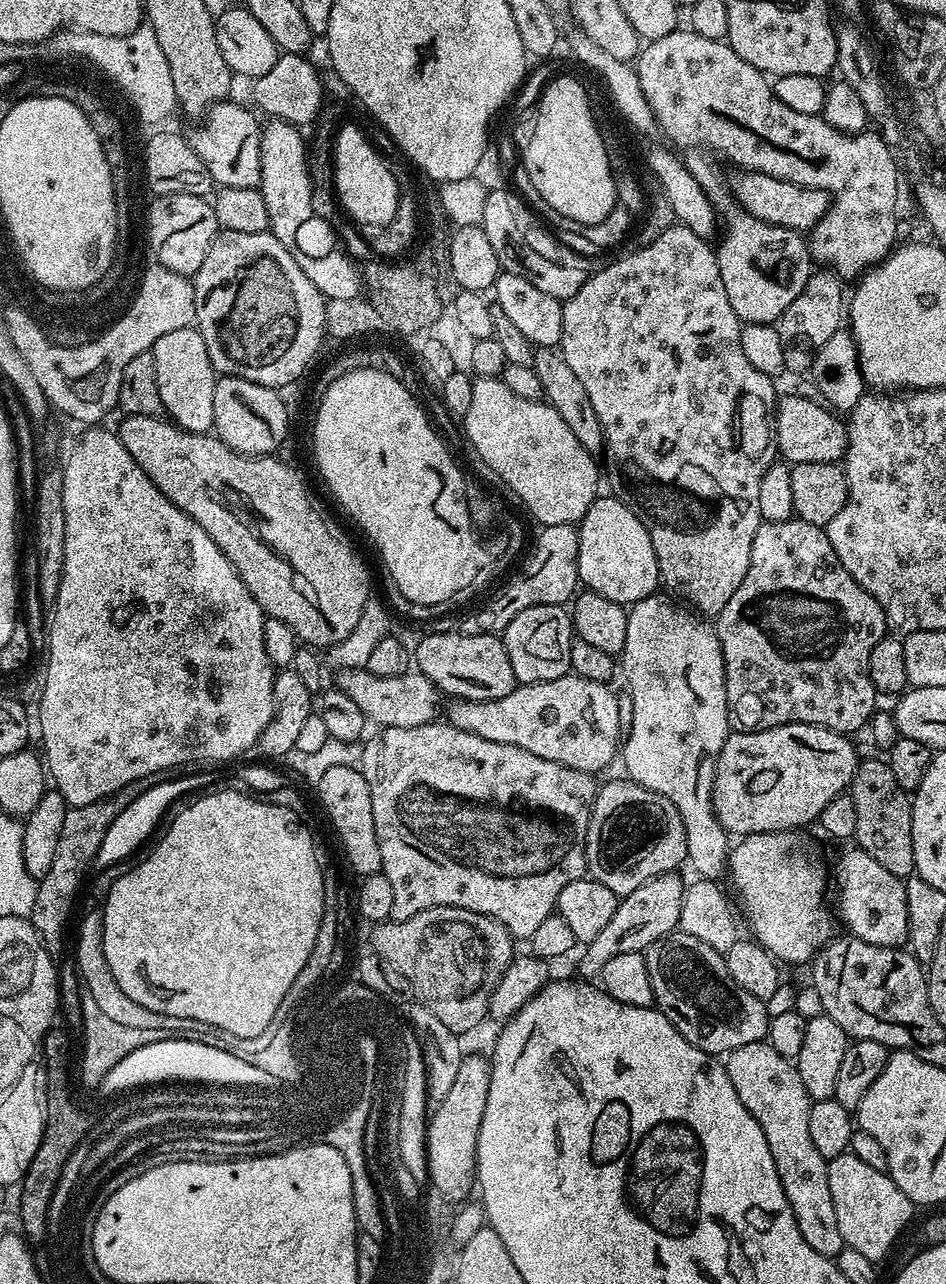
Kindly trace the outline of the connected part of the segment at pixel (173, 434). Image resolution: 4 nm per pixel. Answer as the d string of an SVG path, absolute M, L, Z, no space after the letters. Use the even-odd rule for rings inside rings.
M125 415L123 419L118 435L130 458L146 470L150 482L154 482L178 510L194 518L194 522L218 542L218 550L226 554L265 617L273 616L278 622L286 622L297 641L316 650L331 644L338 646L350 630L354 630L370 598L372 580L368 577L368 568L340 529L339 522L324 509L323 502L308 489L307 482L291 468L289 461L279 460L275 455L244 456L230 450L215 434L187 432L159 415Z

